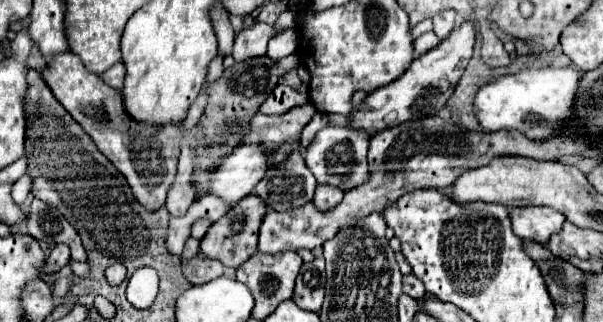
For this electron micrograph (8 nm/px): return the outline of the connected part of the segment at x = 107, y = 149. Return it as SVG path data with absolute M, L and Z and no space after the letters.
M73 52L59 54L51 66L45 66L43 78L55 98L65 106L65 110L83 126L83 130L93 138L97 148L113 162L113 166L127 178L131 192L137 202L147 206L147 210L159 210L165 206L169 188L175 182L179 140L183 134L183 124L167 124L163 128L151 128L149 124L135 122L123 110L123 98L119 90L111 90L103 80L91 74L81 58Z

